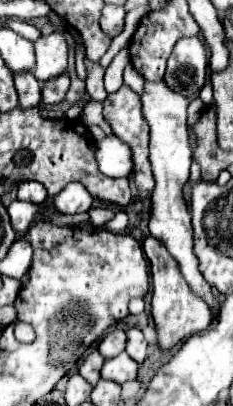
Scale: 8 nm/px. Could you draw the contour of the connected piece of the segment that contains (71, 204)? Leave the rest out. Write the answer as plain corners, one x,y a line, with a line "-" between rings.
78,183
66,185
66,189
62,189
56,197
52,197
54,209
64,215
86,213
92,207
92,201
94,199
90,197
90,193
86,193
86,189
82,189
82,185

